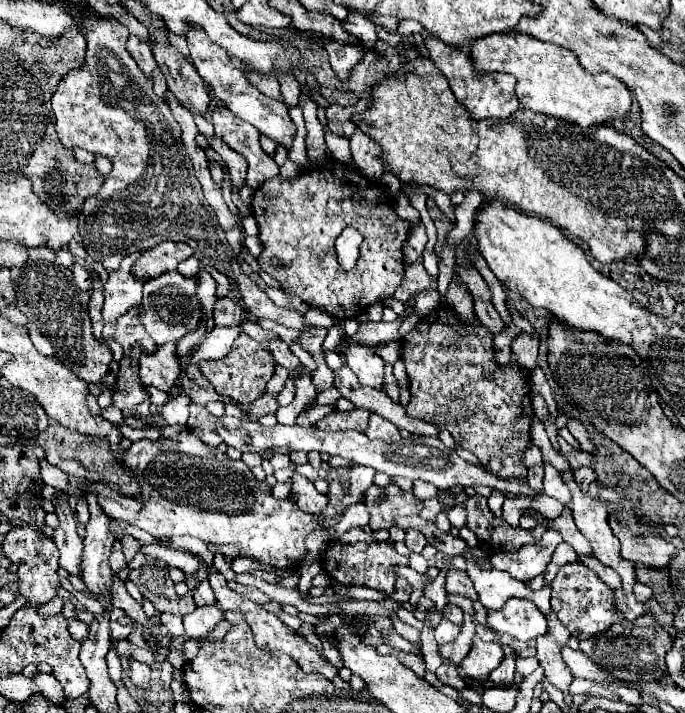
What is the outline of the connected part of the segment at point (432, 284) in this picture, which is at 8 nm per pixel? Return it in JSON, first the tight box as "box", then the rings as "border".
{"box":[394,259,437,302],"border":[[[419,259],[412,265],[405,265],[405,274],[400,288],[396,290],[394,298],[406,302],[420,290],[437,288],[437,280],[432,279],[423,266],[423,259]]]}

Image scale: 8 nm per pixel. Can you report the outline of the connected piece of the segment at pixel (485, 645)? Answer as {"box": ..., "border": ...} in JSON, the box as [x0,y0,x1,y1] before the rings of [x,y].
{"box":[462,636,504,680],"border":[[[478,636],[474,638],[470,654],[462,660],[462,670],[466,676],[474,680],[484,680],[494,668],[504,660],[502,646],[496,642],[482,642]]]}

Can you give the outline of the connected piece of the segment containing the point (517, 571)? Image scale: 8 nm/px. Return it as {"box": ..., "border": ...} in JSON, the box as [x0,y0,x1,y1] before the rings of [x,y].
{"box":[490,530,563,582],"border":[[[548,530],[544,532],[540,542],[518,548],[516,552],[496,552],[490,562],[494,568],[508,572],[512,578],[528,582],[546,570],[554,548],[561,542],[563,539],[555,530]]]}

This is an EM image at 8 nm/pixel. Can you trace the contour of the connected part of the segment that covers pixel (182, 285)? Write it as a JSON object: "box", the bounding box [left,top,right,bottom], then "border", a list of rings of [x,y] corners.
{"box":[140,272,202,344],"border":[[[166,272],[162,276],[144,282],[144,300],[140,306],[140,322],[156,344],[176,342],[186,332],[194,330],[202,318],[200,302],[196,298],[196,282],[178,272]]]}

